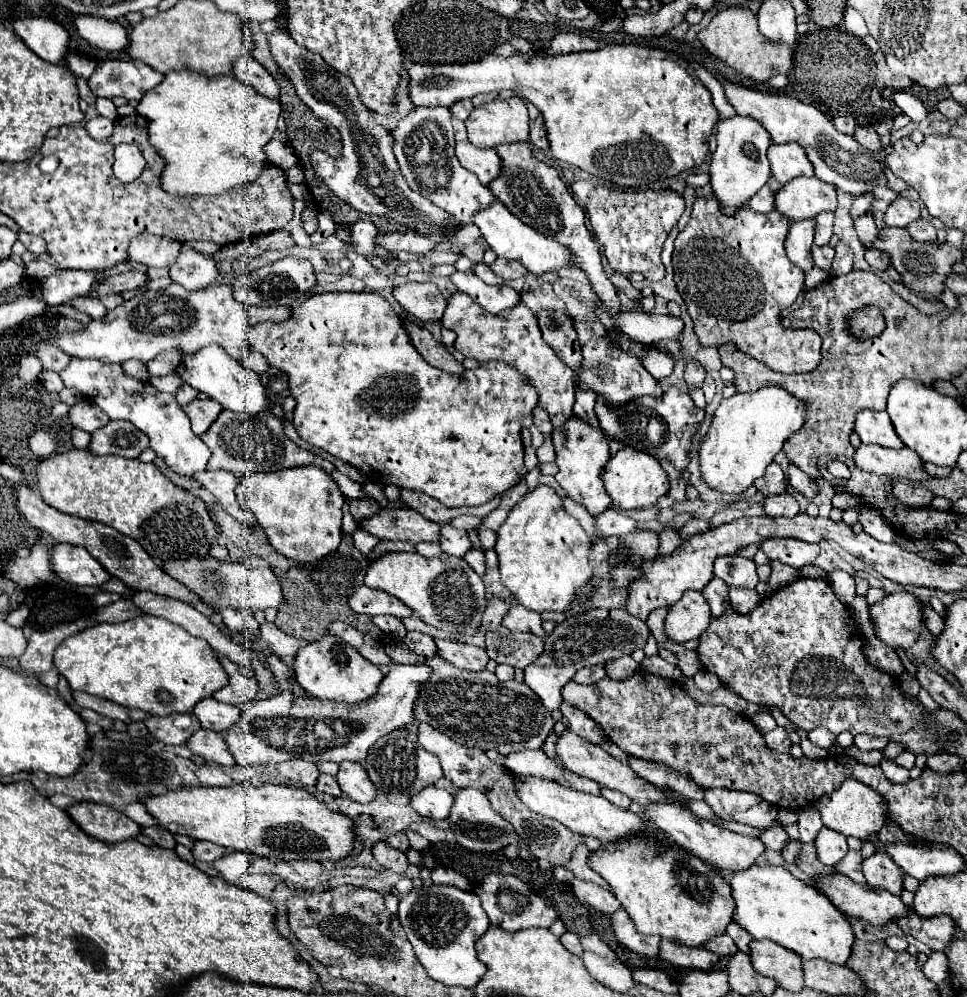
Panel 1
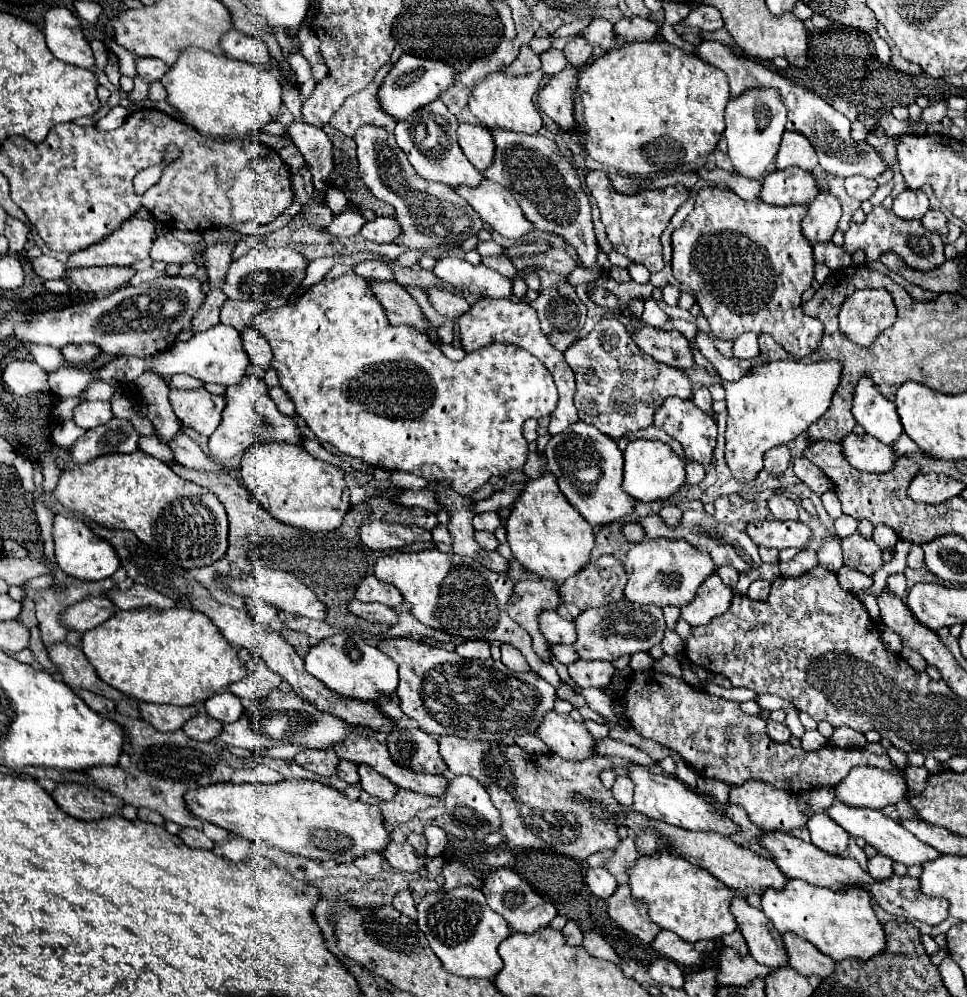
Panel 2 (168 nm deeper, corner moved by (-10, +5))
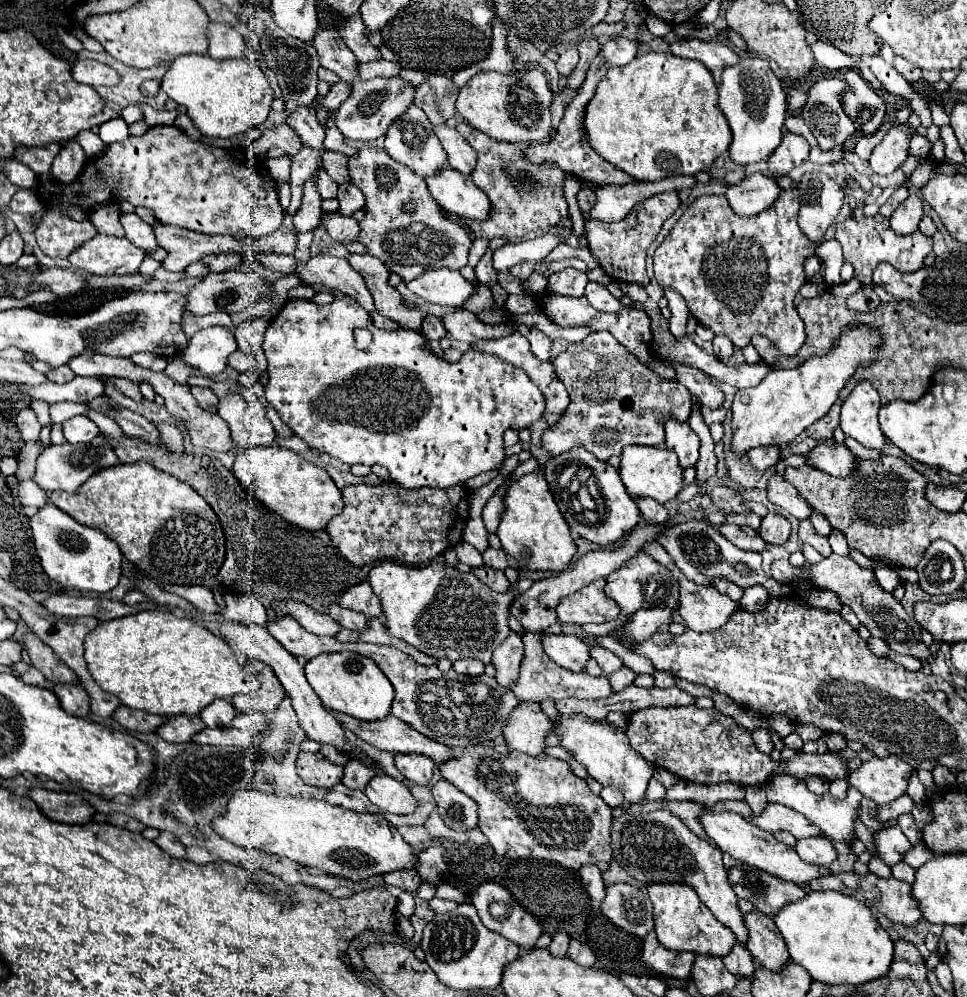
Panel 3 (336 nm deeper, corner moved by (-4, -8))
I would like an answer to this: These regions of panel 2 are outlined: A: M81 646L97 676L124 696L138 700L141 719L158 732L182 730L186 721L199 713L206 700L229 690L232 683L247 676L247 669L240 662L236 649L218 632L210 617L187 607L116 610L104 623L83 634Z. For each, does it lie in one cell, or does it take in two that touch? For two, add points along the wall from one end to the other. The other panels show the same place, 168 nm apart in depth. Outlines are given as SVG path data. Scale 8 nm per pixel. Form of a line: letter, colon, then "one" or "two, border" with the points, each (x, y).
A: two, border (139, 702), (160, 702), (180, 706), (193, 704), (199, 708)

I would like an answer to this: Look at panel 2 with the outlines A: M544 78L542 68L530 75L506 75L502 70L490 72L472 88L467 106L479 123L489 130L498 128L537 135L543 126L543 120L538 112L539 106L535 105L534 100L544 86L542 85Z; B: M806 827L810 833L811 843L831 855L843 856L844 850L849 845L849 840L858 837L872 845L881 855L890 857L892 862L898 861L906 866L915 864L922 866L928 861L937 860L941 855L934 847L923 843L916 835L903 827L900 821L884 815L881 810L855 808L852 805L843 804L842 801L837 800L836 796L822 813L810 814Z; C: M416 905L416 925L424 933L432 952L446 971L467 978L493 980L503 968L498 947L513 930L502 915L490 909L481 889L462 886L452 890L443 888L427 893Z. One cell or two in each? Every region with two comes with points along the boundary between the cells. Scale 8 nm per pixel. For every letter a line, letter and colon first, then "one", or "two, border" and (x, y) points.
A: one
B: two, border (823, 812), (837, 823), (851, 837)
C: one

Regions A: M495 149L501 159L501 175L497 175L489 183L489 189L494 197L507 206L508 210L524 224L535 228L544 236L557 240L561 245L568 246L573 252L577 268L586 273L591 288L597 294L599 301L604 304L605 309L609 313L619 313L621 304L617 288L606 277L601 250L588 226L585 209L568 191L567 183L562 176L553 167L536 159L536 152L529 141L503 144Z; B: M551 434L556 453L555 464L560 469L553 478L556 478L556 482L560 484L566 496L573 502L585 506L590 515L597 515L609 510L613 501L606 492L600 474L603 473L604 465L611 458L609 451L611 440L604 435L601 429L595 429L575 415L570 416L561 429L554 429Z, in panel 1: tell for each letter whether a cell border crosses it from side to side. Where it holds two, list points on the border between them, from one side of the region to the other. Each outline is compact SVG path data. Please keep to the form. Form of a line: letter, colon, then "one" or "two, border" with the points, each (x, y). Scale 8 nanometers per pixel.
A: one
B: one

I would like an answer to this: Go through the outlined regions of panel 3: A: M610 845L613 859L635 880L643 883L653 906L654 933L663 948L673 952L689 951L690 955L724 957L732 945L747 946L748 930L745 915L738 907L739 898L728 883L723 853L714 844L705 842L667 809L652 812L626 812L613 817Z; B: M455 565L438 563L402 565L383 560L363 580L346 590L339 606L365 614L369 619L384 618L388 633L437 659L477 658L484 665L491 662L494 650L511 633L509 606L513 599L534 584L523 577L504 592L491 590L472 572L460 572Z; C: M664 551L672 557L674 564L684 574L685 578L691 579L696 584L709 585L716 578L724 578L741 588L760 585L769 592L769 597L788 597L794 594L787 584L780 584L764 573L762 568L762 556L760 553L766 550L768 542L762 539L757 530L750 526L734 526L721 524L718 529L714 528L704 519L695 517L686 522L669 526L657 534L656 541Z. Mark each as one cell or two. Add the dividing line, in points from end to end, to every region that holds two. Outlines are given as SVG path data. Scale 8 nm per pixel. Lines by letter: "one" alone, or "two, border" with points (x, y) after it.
A: two, border (645, 886), (652, 882), (686, 883), (696, 892), (709, 911), (734, 935), (737, 942)
B: two, border (367, 580), (373, 593), (379, 599), (383, 617)
C: two, border (718, 529), (738, 547), (759, 553)

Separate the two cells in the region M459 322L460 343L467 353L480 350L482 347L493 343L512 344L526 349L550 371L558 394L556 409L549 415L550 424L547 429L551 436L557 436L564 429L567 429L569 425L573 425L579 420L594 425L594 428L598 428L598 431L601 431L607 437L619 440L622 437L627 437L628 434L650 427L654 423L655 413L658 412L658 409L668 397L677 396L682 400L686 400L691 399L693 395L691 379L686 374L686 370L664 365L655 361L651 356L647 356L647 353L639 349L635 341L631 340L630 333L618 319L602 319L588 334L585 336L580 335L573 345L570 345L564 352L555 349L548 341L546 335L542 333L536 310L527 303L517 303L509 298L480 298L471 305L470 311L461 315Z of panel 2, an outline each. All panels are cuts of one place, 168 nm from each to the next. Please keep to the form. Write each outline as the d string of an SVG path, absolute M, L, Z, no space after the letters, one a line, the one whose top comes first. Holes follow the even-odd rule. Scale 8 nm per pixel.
M480 298L471 305L470 311L464 312L459 318L461 346L464 351L471 353L480 350L486 345L493 343L506 343L526 349L531 355L537 357L542 364L550 371L551 377L556 384L558 394L558 404L556 409L549 415L548 433L557 436L567 429L569 425L578 422L577 409L574 405L574 394L576 394L576 384L574 373L566 363L563 352L555 349L548 341L546 335L542 333L540 320L536 310L530 304L512 301L509 298L491 299Z
M613 318L602 319L585 336L579 336L563 352L576 384L574 405L579 421L594 425L611 439L619 440L654 423L655 413L671 396L691 399L691 379L686 370L655 361L638 348L624 325Z

